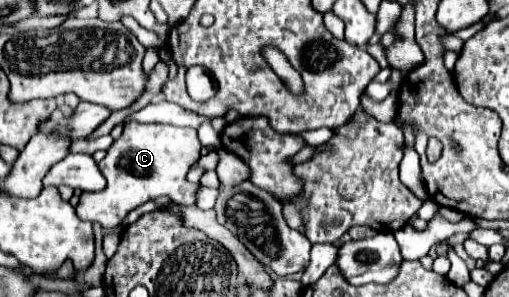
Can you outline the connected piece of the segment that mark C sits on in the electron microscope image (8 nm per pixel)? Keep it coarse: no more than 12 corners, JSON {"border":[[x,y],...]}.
{"border":[[129,120],[107,188],[75,212],[109,230],[159,196],[193,206],[197,130]]}

